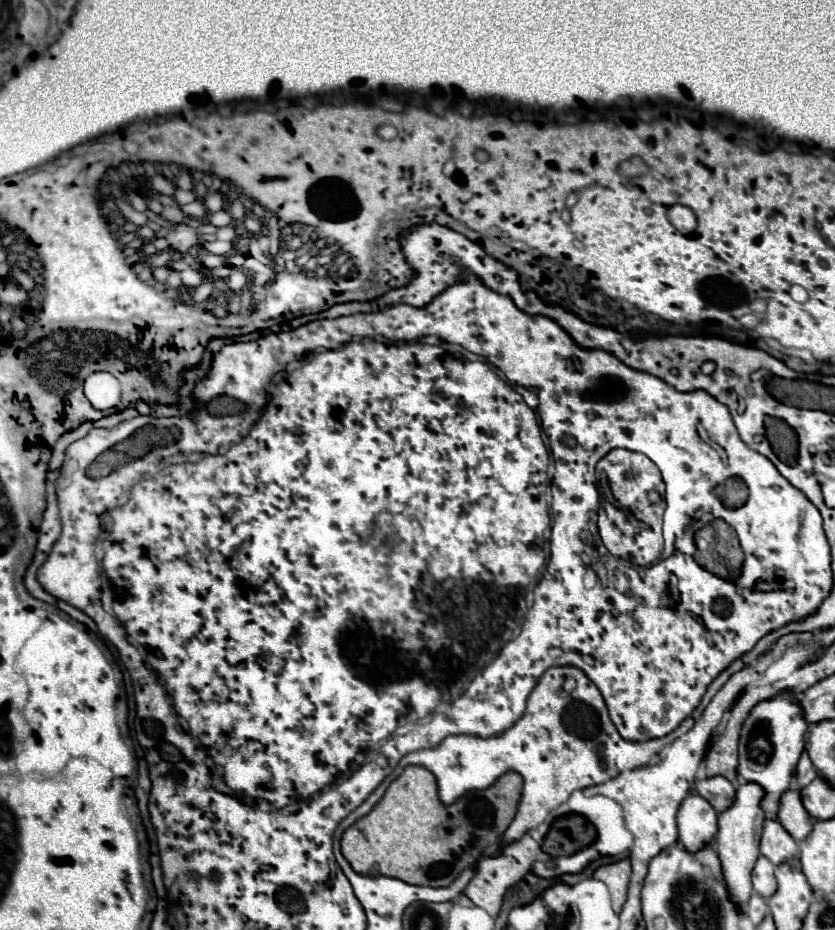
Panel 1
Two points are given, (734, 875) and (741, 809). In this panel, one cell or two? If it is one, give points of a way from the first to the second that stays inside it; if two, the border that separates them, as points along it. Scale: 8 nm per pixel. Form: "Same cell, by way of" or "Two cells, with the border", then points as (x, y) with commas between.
Same cell, by way of (747, 846)

